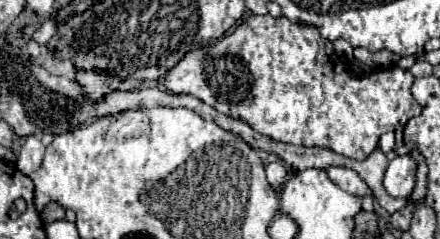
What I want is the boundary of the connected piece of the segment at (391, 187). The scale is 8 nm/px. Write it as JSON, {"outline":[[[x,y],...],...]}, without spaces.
{"outline":[[[410,155],[394,157],[386,169],[384,189],[392,197],[410,197],[416,181],[416,165]]]}

